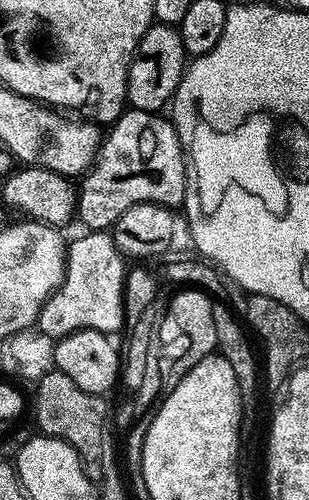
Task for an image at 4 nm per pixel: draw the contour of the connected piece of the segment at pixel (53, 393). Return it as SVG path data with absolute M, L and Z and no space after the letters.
M50 371L40 380L35 381L36 388L36 424L41 433L53 436L62 442L66 442L78 454L78 458L84 464L84 472L93 482L103 481L102 474L106 462L114 455L112 449L112 420L108 417L108 404L104 396L95 396L86 390L81 390L66 374L58 371Z

